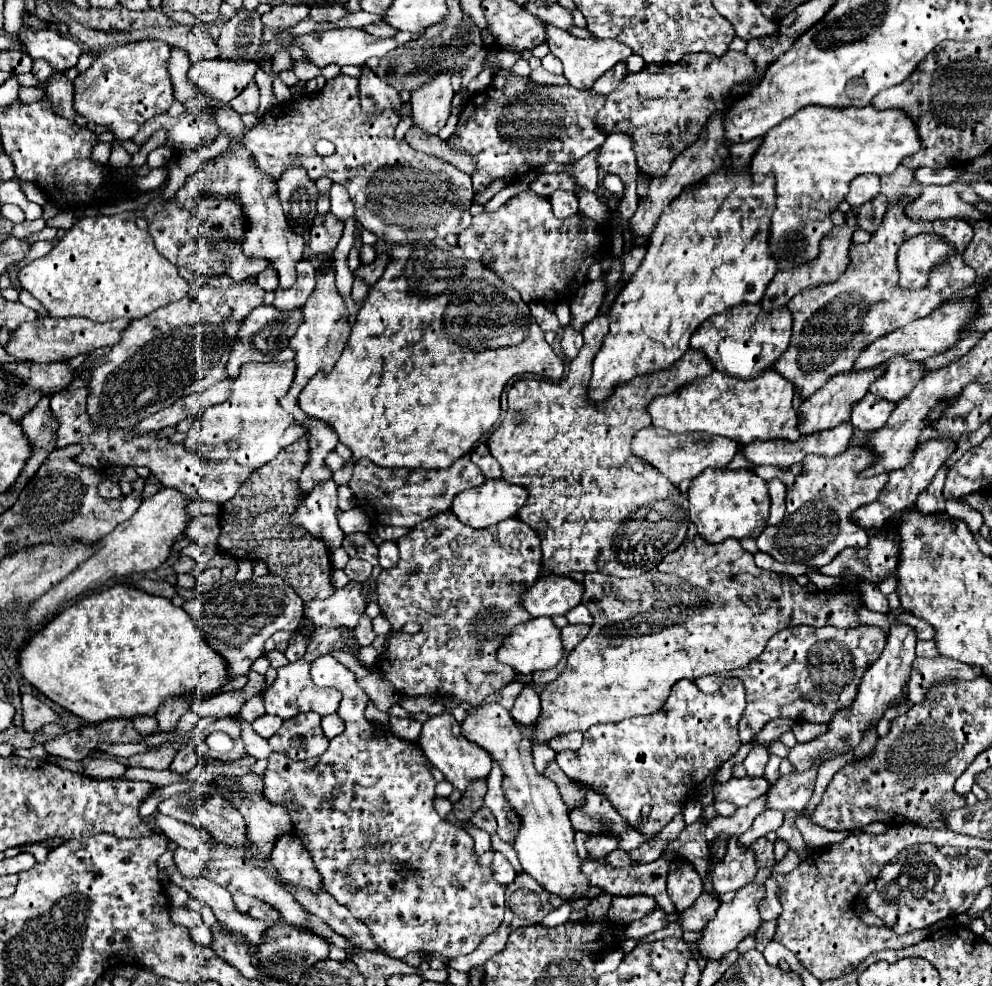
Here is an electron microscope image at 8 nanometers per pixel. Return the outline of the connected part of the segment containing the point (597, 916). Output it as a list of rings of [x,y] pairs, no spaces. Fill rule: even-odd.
[[[602,894],[602,896],[594,898],[590,902],[590,906],[586,908],[588,920],[602,920],[606,916],[608,908],[610,908],[610,902],[612,902],[612,896],[608,896],[608,894]]]

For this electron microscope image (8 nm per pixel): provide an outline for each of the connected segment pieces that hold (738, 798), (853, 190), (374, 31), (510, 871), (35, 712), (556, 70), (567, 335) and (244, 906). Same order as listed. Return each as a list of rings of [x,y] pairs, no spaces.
[[[730,778],[724,784],[714,784],[714,798],[726,800],[736,806],[746,806],[764,792],[768,792],[770,784],[764,778]]]
[[[872,174],[856,176],[856,180],[852,180],[852,184],[850,184],[850,192],[846,196],[846,202],[852,208],[858,208],[864,202],[872,200],[878,192],[880,192],[880,178],[878,176],[872,176]]]
[[[376,22],[376,24],[370,24],[364,28],[368,34],[372,36],[380,36],[380,38],[388,38],[388,36],[394,36],[396,34],[396,28],[392,28],[390,24],[384,24],[384,22]]]
[[[496,852],[496,856],[494,856],[492,870],[494,870],[496,882],[500,882],[500,884],[504,884],[504,886],[510,884],[510,882],[516,878],[516,870],[512,868],[512,864],[510,864],[500,852]]]
[[[22,694],[22,710],[24,710],[24,728],[26,730],[38,730],[44,724],[58,722],[58,718],[60,718],[50,706],[46,706],[34,694]]]
[[[546,54],[546,56],[542,58],[542,66],[544,66],[544,70],[548,70],[550,74],[563,74],[563,66],[561,61],[552,54]]]
[[[564,328],[562,334],[560,334],[560,346],[562,346],[562,352],[564,356],[568,356],[570,360],[578,356],[580,348],[582,348],[582,334],[580,332],[574,332],[572,328]]]
[[[236,892],[234,904],[240,912],[244,912],[248,916],[254,916],[254,918],[260,918],[260,920],[266,920],[268,924],[280,920],[280,912],[270,908],[270,904],[264,904],[262,900],[256,900],[254,896],[244,896],[242,892]]]

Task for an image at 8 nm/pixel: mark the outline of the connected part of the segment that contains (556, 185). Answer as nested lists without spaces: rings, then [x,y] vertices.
[[[540,174],[534,182],[530,182],[530,190],[538,196],[552,196],[556,190],[574,190],[576,182],[570,174]]]

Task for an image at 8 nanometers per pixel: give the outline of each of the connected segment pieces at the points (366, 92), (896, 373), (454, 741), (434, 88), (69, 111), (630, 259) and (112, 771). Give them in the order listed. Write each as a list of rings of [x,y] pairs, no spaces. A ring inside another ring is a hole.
[[[362,66],[358,76],[358,92],[360,92],[360,106],[366,114],[380,114],[384,110],[398,112],[402,108],[400,92],[380,80],[368,66]]]
[[[894,356],[886,362],[882,378],[870,386],[870,392],[898,404],[922,378],[924,368],[920,368],[920,364],[922,362],[916,360],[904,360],[904,356]]]
[[[450,712],[430,716],[422,726],[422,734],[420,734],[418,744],[424,750],[424,754],[428,756],[428,760],[432,760],[432,764],[436,764],[436,768],[446,776],[446,780],[454,788],[458,788],[460,792],[464,792],[464,788],[472,780],[486,778],[492,768],[490,756],[480,746],[472,744],[466,736],[462,736],[462,726],[456,722],[456,718]]]
[[[442,72],[432,82],[412,92],[412,126],[426,132],[438,134],[448,122],[452,112],[454,90],[450,86],[452,72]]]
[[[58,72],[56,78],[50,82],[50,86],[46,88],[48,100],[52,104],[52,110],[56,110],[56,116],[62,116],[70,122],[76,122],[78,114],[74,112],[74,104],[72,104],[72,96],[74,96],[74,84],[66,78],[62,78],[62,74]]]
[[[638,246],[638,248],[628,250],[628,252],[622,256],[622,262],[624,262],[624,270],[622,270],[622,286],[628,282],[628,278],[632,276],[632,272],[636,272],[636,268],[640,266],[644,254],[646,254],[646,248],[644,248],[644,246]]]
[[[100,756],[90,760],[84,759],[84,774],[90,778],[120,778],[124,776],[126,766],[108,756]]]

